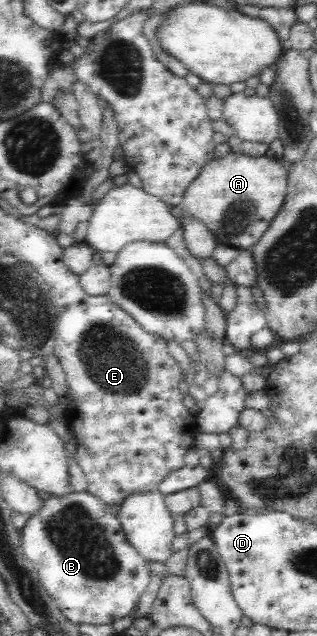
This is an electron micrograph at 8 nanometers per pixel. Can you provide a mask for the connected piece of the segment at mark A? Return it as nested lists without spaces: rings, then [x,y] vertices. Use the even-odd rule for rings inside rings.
[[[230,152],[222,158],[211,159],[199,176],[187,187],[180,205],[191,217],[203,222],[216,236],[218,244],[239,249],[250,249],[269,228],[275,215],[281,210],[288,191],[288,169],[282,160],[263,155],[237,156]]]

